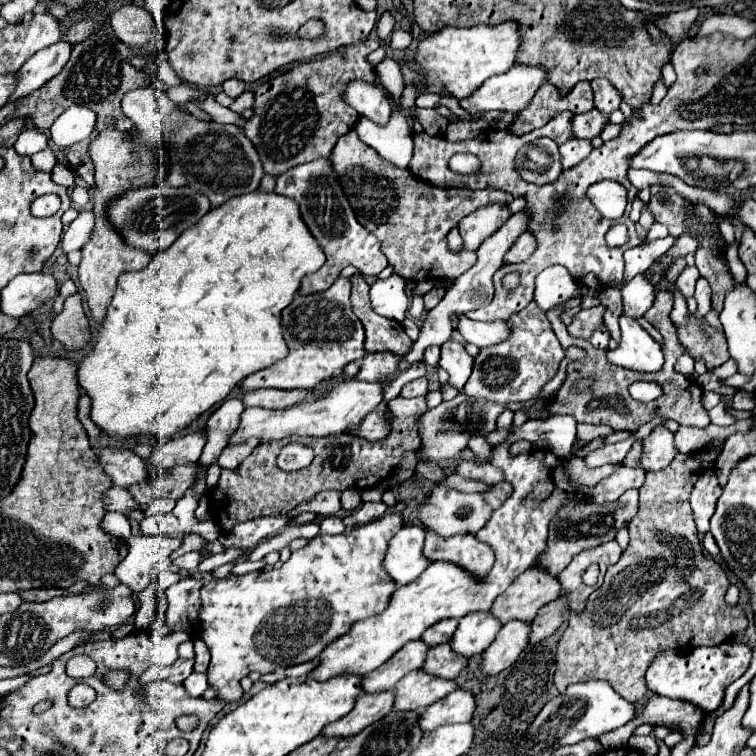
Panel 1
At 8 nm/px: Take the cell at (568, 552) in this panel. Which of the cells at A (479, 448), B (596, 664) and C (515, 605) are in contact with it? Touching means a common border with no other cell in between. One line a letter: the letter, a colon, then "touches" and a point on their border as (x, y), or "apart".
A: apart
B: touches (637, 508)
C: touches (547, 570)

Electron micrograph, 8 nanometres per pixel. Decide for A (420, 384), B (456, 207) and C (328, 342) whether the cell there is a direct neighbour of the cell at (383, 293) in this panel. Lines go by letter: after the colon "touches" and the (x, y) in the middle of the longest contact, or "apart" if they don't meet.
A: apart
B: touches (400, 275)
C: apart

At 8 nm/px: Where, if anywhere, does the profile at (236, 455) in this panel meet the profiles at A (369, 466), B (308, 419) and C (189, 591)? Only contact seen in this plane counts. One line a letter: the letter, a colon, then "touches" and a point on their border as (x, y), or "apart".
A: touches (242, 460)
B: touches (244, 442)
C: apart

